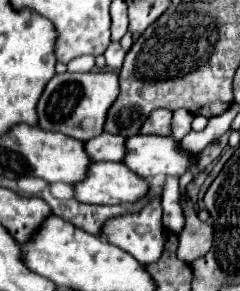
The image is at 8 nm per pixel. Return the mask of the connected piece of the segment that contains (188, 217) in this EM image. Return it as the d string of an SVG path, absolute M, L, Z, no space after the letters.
M180 194L180 206L184 212L186 224L184 224L182 232L178 234L180 236L178 258L186 264L192 264L196 258L204 256L208 252L208 248L212 246L212 226L198 220L188 194Z

